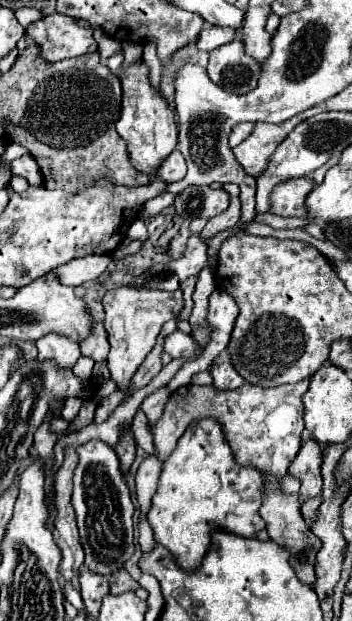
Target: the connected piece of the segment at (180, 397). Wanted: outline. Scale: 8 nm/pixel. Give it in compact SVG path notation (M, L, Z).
M311 377L307 379L301 379L299 383L287 383L287 385L275 385L275 387L259 387L259 385L243 385L241 389L237 391L219 391L215 387L197 387L197 385L187 385L187 387L179 387L167 401L165 405L165 411L163 411L163 417L161 421L153 427L153 443L155 443L155 457L159 461L165 461L177 441L181 439L181 435L185 433L185 429L189 425L195 423L195 419L215 419L221 429L223 429L223 435L225 435L225 441L231 445L233 449L233 455L237 459L239 465L245 465L245 467L253 467L261 473L269 473L271 477L275 477L277 481L281 481L287 471L289 471L289 465L293 463L293 459L297 457L299 449L301 449L301 435L303 435L303 421L301 421L301 397L305 395L305 391L309 389L309 381Z

